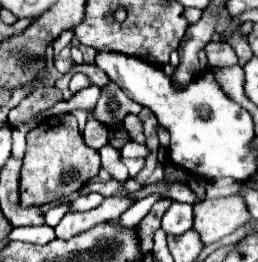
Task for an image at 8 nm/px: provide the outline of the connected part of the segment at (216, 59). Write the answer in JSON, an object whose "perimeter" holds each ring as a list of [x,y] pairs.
{"perimeter":[[[208,43],[206,45],[206,57],[210,67],[228,67],[236,65],[236,53],[228,43]]]}

